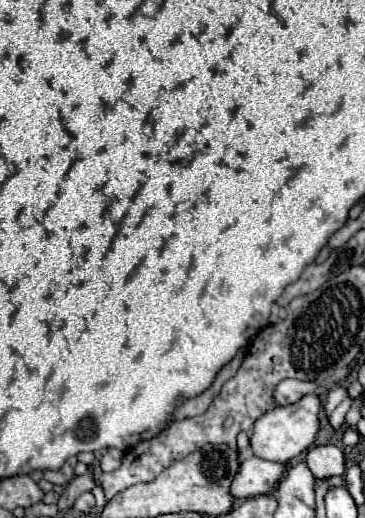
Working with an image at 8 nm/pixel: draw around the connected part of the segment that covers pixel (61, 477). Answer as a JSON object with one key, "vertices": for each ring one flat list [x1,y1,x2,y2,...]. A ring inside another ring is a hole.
{"vertices":[[71,457,71,459,63,465,61,471,45,471,45,473,43,473,43,479,51,481,53,485,67,485,67,483,75,477,75,473,73,473,75,465,77,465,77,457]]}

